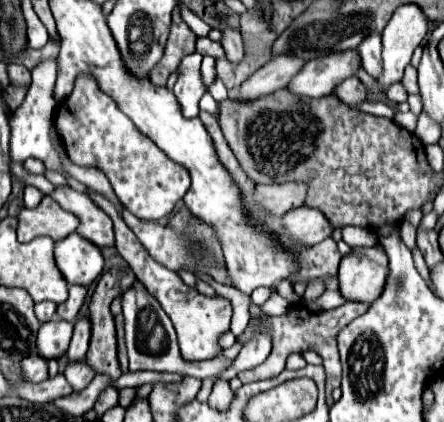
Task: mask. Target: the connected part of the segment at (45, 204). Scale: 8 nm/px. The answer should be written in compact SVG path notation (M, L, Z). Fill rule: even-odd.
M45 196L35 208L21 208L17 214L17 240L31 242L37 236L49 236L55 242L63 240L79 226L79 220L65 212L51 196Z

